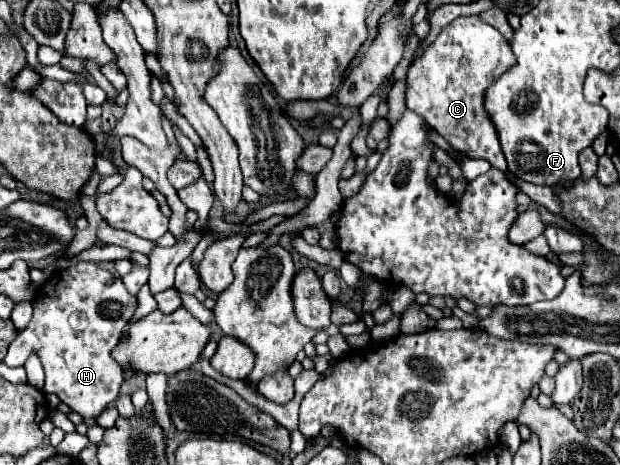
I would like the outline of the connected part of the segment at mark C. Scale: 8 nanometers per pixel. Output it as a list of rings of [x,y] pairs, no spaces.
[[[460,16],[444,26],[424,56],[410,66],[406,90],[408,108],[420,114],[460,154],[484,158],[494,168],[506,172],[496,128],[484,108],[484,94],[514,62],[514,52],[498,30],[478,16]]]

